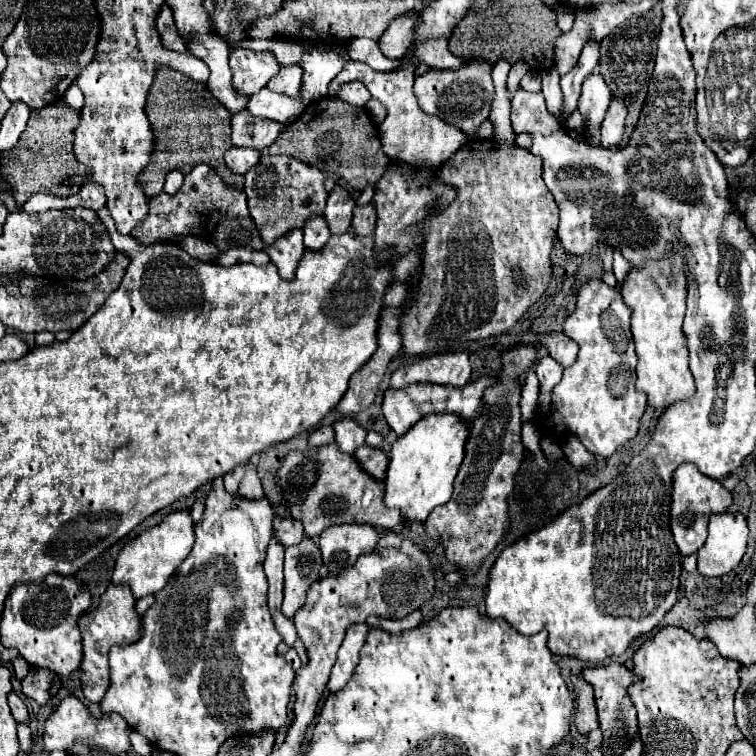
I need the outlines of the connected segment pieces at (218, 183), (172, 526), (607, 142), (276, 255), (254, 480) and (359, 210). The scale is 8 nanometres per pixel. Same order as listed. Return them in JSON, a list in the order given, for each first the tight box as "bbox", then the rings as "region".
[{"bbox":[132,164,248,242],"region":[[[196,164],[184,176],[184,184],[174,196],[160,192],[150,200],[150,212],[146,220],[140,226],[136,226],[136,230],[132,230],[132,236],[142,238],[142,242],[160,242],[160,240],[166,242],[176,240],[182,234],[208,238],[220,216],[248,216],[246,194],[226,188],[220,176],[208,164]]]},{"bbox":[112,512,194,600],"region":[[[174,512],[162,524],[148,528],[138,538],[124,544],[116,558],[116,566],[112,572],[112,584],[130,586],[136,600],[162,590],[168,578],[176,572],[176,568],[188,556],[188,550],[192,548],[192,542],[194,542],[192,528],[194,528],[194,522],[188,512]]]},{"bbox":[602,98,626,148],"region":[[[612,98],[612,104],[602,122],[602,146],[604,148],[612,148],[622,140],[624,122],[626,122],[626,106],[618,98]]]},{"bbox":[264,228,304,280],"region":[[[294,228],[288,234],[282,234],[280,238],[276,238],[276,242],[268,244],[264,248],[264,252],[270,256],[270,260],[278,266],[278,274],[288,280],[292,278],[300,254],[304,252],[304,244],[302,244],[302,230]]]},{"bbox":[238,462,264,500],"region":[[[254,462],[246,464],[244,476],[242,476],[240,486],[238,486],[238,494],[240,494],[242,498],[248,498],[248,500],[260,500],[260,498],[264,496],[260,478],[256,476],[256,466],[254,466]]]},{"bbox":[352,202,376,236],"region":[[[374,202],[370,204],[356,204],[354,206],[354,216],[352,216],[352,230],[358,236],[368,236],[374,232],[376,226],[376,210],[374,210]]]}]

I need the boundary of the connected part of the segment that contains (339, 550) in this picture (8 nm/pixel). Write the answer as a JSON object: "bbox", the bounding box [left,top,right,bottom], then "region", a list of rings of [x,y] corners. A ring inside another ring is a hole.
{"bbox":[318,524,378,574],"region":[[[336,524],[320,534],[318,546],[330,574],[352,566],[360,554],[376,548],[378,534],[368,524]]]}

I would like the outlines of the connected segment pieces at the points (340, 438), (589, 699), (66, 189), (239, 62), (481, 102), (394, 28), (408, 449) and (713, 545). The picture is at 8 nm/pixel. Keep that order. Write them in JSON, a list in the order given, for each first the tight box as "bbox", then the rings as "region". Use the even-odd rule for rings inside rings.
[{"bbox":[334,418,366,454],"region":[[[338,418],[334,422],[334,432],[336,432],[336,444],[342,452],[354,454],[358,446],[364,444],[366,430],[358,426],[352,418]]]},{"bbox":[572,676,600,734],"region":[[[574,676],[572,684],[574,684],[574,694],[576,694],[574,722],[576,722],[576,728],[580,734],[588,734],[600,726],[596,702],[594,702],[594,692],[592,692],[592,686],[588,682],[584,682],[584,678],[580,678],[580,676]]]},{"bbox":[2,102,88,206],"region":[[[60,102],[60,106],[44,106],[40,112],[32,112],[28,128],[22,132],[18,144],[10,152],[2,154],[4,176],[12,184],[12,194],[18,206],[22,206],[36,192],[48,192],[62,198],[80,192],[88,170],[76,160],[72,152],[78,118],[78,112],[64,102]]]},{"bbox":[230,48,280,96],"region":[[[248,48],[230,50],[232,84],[238,94],[252,96],[262,90],[268,80],[280,72],[280,64],[272,52],[254,52]]]},{"bbox":[414,60,494,138],"region":[[[486,60],[472,62],[470,66],[464,66],[460,70],[430,68],[428,72],[416,76],[414,94],[418,98],[420,108],[426,114],[442,116],[442,120],[458,126],[468,138],[474,138],[478,126],[488,118],[490,104],[494,100],[494,86],[492,86],[492,78],[490,78],[490,62],[486,62]],[[466,106],[468,106],[468,114],[466,114]]]},{"bbox":[378,12,416,60],"region":[[[412,12],[400,16],[394,20],[396,24],[390,24],[386,28],[386,32],[380,36],[378,40],[378,48],[380,52],[390,58],[390,60],[396,60],[404,54],[404,50],[408,48],[410,40],[412,40],[412,28],[414,28],[414,22],[416,22],[416,16]]]},{"bbox":[384,414,468,526],"region":[[[430,414],[422,418],[408,434],[400,436],[390,450],[390,464],[384,478],[384,506],[396,508],[406,526],[420,524],[428,514],[448,502],[452,496],[452,478],[464,458],[464,442],[468,438],[468,424],[452,414]]]},{"bbox":[698,514,748,576],"region":[[[712,514],[708,538],[698,550],[698,572],[702,576],[728,574],[744,556],[748,540],[748,522],[742,514]]]}]

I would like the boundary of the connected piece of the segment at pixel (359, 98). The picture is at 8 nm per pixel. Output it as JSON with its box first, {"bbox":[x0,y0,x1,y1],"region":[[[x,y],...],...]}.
{"bbox":[336,82,372,106],"region":[[[348,82],[342,84],[336,92],[336,98],[352,104],[352,106],[366,106],[372,94],[368,94],[368,88],[362,82]]]}

